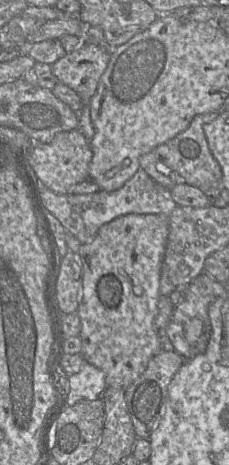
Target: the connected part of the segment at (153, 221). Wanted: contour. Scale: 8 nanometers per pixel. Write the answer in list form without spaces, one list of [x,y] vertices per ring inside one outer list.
[[[131,213],[102,225],[93,241],[80,247],[78,254],[82,259],[83,280],[77,313],[81,321],[81,354],[105,373],[107,386],[127,388],[144,372],[150,359],[163,350],[154,330],[154,320],[168,235],[169,216]]]

